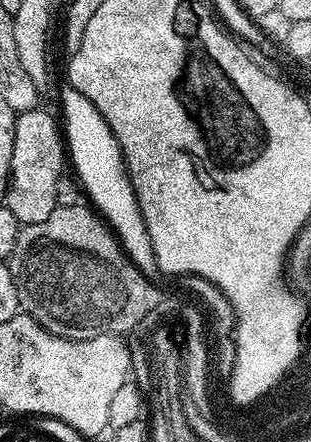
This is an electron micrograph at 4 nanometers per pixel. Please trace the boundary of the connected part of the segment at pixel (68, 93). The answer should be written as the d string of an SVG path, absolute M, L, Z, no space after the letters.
M65 86L61 92L61 108L65 111L63 116L63 136L67 141L67 156L77 167L76 179L83 189L84 195L90 196L92 207L103 217L116 236L121 249L128 256L133 265L149 280L157 282L162 279L163 273L157 266L155 250L151 246L151 234L147 234L147 226L143 222L143 214L139 210L137 195L129 181L129 175L125 172L125 160L121 157L121 147L111 134L107 122L91 106L83 94L79 94L74 88Z

